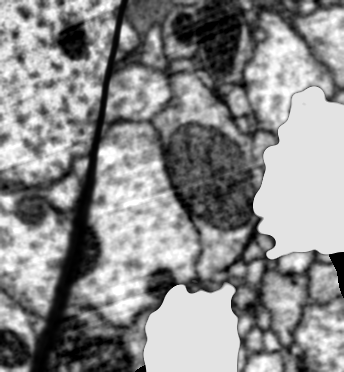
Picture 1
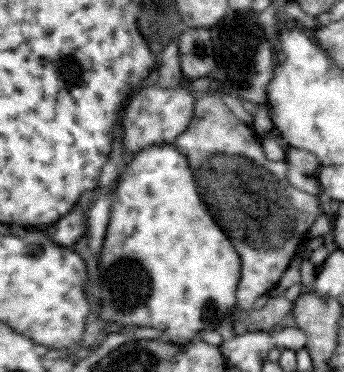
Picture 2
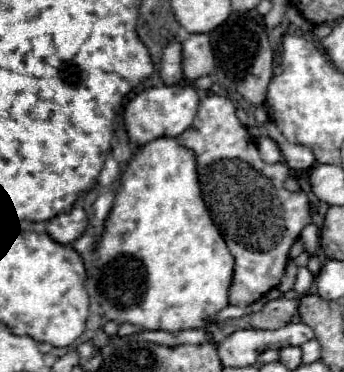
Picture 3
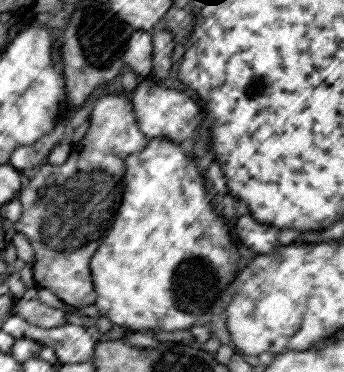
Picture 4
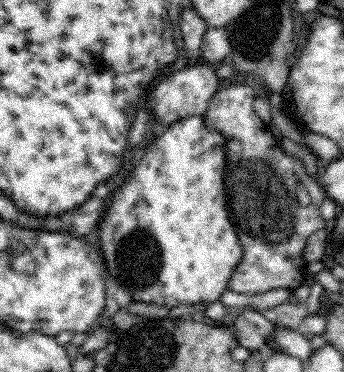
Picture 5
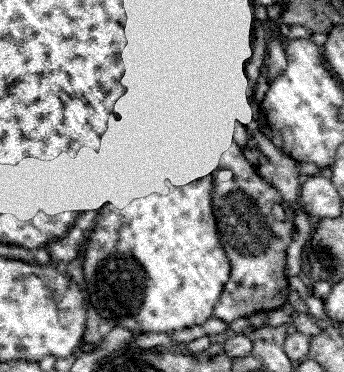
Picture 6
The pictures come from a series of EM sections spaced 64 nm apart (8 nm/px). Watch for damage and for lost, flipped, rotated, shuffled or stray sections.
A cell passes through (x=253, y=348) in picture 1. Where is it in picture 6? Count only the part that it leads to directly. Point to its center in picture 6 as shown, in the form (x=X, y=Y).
(x=274, y=360)

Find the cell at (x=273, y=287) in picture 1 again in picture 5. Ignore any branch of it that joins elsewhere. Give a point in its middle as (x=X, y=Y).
(x=343, y=331)

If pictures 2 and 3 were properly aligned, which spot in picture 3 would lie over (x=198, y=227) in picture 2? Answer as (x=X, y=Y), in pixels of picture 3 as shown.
(x=197, y=229)

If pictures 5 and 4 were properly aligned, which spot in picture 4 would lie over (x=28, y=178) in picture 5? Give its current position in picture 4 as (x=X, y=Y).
(x=319, y=202)

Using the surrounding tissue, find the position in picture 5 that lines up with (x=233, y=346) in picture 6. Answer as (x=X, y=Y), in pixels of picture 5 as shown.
(x=243, y=318)

